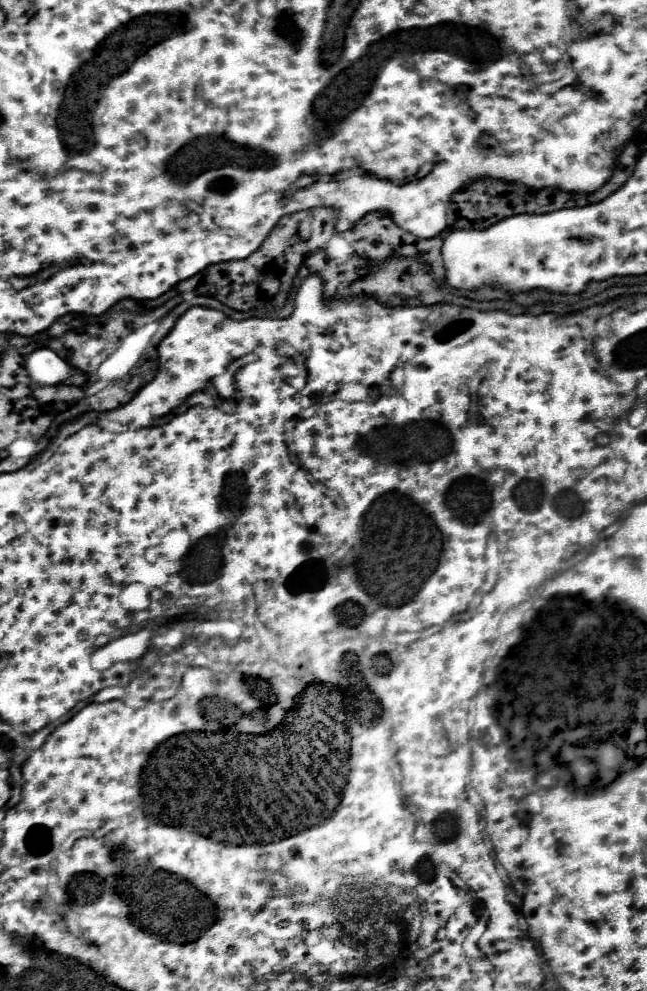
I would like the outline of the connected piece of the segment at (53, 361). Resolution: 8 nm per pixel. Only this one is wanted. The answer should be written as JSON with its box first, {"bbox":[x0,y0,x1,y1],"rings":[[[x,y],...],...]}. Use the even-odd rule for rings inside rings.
{"bbox":[25,349,87,387],"rings":[[[51,349],[33,351],[25,361],[25,369],[29,371],[29,375],[35,383],[45,383],[45,385],[65,383],[65,385],[81,387],[87,381],[87,377],[81,371],[77,371],[67,361],[57,357]]]}

